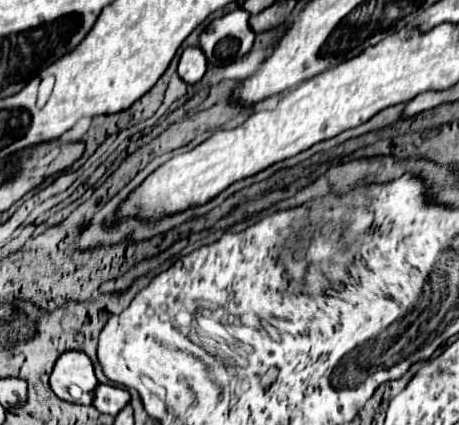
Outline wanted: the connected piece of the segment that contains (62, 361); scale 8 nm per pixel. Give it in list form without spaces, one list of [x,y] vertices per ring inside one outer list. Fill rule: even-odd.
[[[80,350],[64,352],[54,364],[50,386],[54,394],[66,402],[92,404],[92,390],[98,386],[98,380],[88,354]]]

